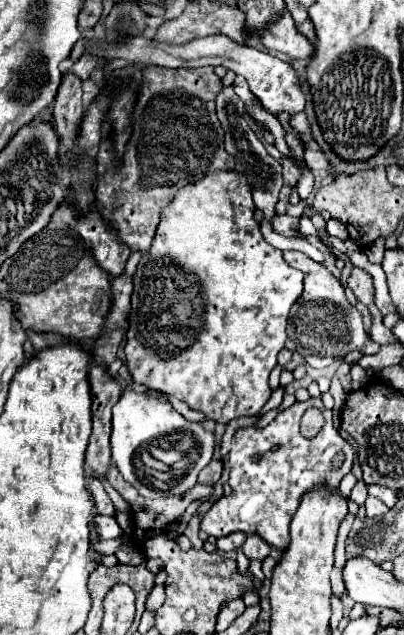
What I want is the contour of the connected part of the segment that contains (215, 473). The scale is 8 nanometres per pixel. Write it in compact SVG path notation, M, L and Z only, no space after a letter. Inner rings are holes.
M212 460L198 476L198 484L206 484L206 486L214 486L220 480L222 474L222 462L220 460Z

